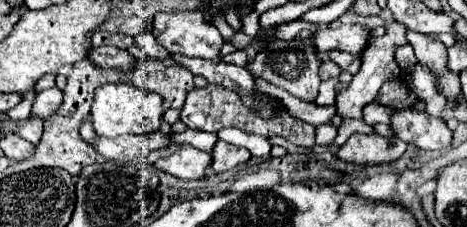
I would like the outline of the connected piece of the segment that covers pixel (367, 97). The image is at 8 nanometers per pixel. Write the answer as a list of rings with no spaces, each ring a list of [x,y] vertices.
[[[393,21],[389,27],[387,27],[387,33],[383,37],[377,37],[375,41],[369,41],[369,49],[365,49],[365,53],[361,53],[361,69],[359,73],[353,77],[349,89],[345,89],[345,93],[339,93],[337,95],[337,115],[339,117],[355,117],[355,119],[361,119],[361,109],[371,103],[381,85],[385,81],[391,81],[391,79],[397,79],[399,77],[399,67],[397,67],[397,61],[395,61],[395,49],[401,47],[401,45],[407,45],[407,27],[403,23],[397,23]]]

